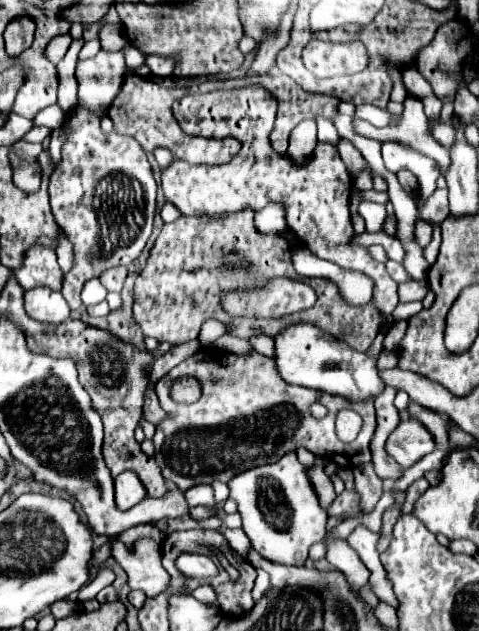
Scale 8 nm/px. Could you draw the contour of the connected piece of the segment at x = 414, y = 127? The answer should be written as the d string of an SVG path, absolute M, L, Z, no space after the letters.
M408 94L408 98L404 100L404 112L400 116L400 124L398 126L386 126L386 128L376 128L364 120L354 120L354 130L360 136L366 138L374 138L378 142L386 142L386 140L398 140L406 146L412 146L414 150L434 158L442 170L442 174L446 172L448 164L450 164L450 156L448 150L438 144L430 132L428 132L428 118L424 114L422 102Z

